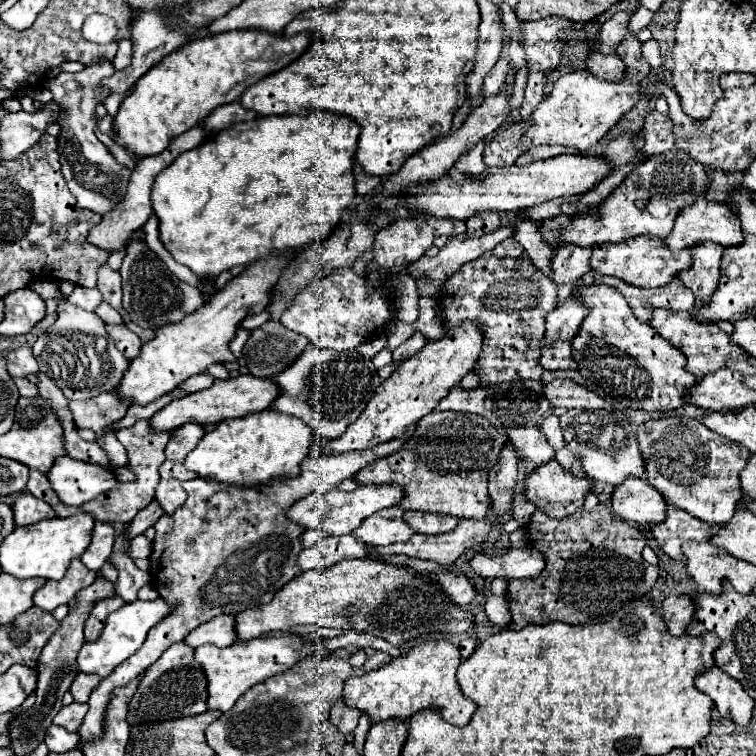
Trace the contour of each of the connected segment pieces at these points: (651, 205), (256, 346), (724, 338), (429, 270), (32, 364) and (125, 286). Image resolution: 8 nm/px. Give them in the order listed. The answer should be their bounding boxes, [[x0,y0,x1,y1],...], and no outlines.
[[540,149,710,249],[242,321,310,377],[652,311,748,379],[408,211,530,281],[6,345,38,377],[122,241,204,329]]

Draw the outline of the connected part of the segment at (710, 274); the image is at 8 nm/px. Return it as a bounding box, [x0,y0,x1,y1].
[678,243,724,301]

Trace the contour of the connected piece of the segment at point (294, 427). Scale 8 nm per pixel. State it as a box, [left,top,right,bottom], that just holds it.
[186,409,312,487]

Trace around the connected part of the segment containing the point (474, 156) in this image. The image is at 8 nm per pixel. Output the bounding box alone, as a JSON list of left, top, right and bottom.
[454,145,486,175]

